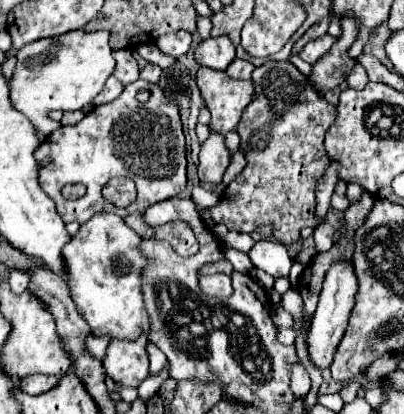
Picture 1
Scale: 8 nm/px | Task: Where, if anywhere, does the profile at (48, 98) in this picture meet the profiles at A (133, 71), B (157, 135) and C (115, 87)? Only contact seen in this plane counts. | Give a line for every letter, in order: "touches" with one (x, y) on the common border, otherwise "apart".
A: touches (114, 61)
B: touches (53, 131)
C: touches (101, 89)

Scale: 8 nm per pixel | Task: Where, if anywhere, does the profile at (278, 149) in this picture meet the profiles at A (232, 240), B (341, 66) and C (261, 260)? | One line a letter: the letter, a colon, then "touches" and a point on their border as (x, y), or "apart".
A: touches (243, 232)
B: touches (313, 87)
C: touches (279, 242)

